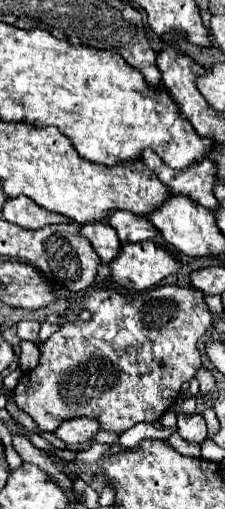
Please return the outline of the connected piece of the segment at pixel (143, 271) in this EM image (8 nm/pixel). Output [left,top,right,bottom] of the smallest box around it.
[109,240,181,290]

